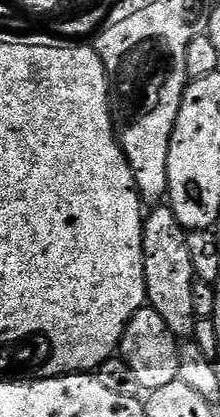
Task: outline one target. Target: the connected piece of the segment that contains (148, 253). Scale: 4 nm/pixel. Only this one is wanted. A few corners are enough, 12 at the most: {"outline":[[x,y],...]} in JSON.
{"outline":[[167,205],[144,221],[147,306],[195,336],[188,232]]}

